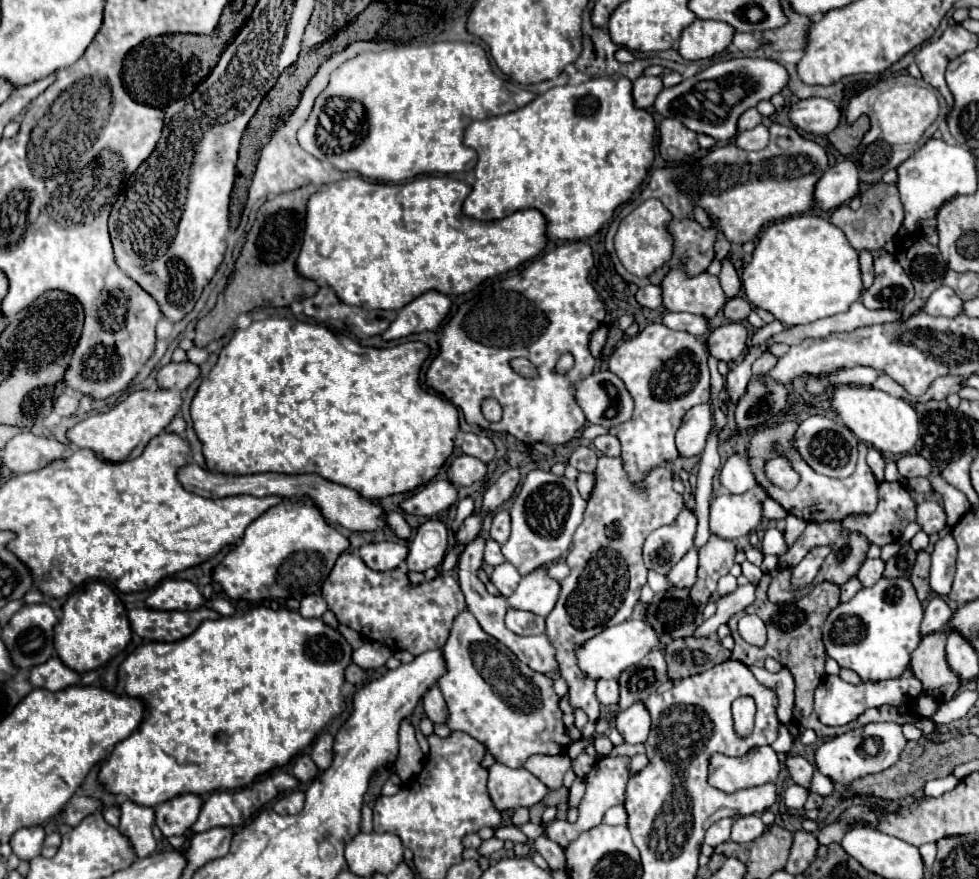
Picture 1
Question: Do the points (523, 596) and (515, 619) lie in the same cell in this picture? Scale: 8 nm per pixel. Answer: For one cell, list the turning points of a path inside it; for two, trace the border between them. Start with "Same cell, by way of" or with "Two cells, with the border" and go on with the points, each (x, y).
Two cells, with the border (508, 606), (512, 608), (517, 608), (518, 610), (527, 610), (533, 612), (538, 616), (543, 616), (545, 619)

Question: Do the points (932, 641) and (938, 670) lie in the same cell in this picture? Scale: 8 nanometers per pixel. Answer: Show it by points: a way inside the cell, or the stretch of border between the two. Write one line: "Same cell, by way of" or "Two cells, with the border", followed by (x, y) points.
Same cell, by way of (929, 656)

